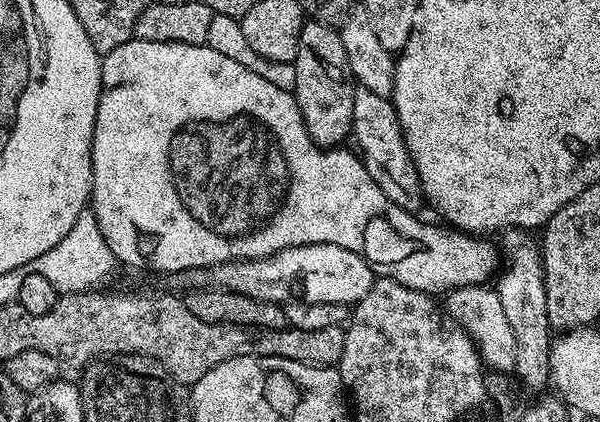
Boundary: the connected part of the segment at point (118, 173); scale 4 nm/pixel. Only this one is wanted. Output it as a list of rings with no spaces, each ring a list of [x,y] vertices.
[[[134,38],[126,42],[123,46],[119,46],[115,50],[104,53],[101,62],[101,97],[99,98],[99,110],[95,114],[95,134],[93,135],[93,149],[91,150],[91,162],[93,163],[93,195],[91,197],[91,209],[95,218],[98,220],[99,228],[102,231],[103,238],[106,239],[107,245],[111,248],[111,254],[117,262],[122,265],[130,264],[133,268],[142,268],[145,272],[166,272],[172,274],[175,272],[190,272],[193,268],[214,268],[216,264],[226,264],[232,260],[258,260],[264,256],[275,254],[279,250],[287,250],[297,246],[307,246],[308,244],[334,244],[335,246],[343,246],[343,250],[351,250],[355,254],[359,254],[368,262],[378,277],[386,276],[395,282],[399,282],[403,286],[407,286],[411,290],[419,290],[420,292],[428,292],[430,294],[448,294],[455,288],[466,288],[467,286],[475,286],[476,284],[485,286],[490,283],[498,275],[499,272],[499,248],[496,243],[493,244],[492,239],[478,238],[473,234],[466,234],[460,230],[450,230],[448,227],[436,228],[433,224],[424,224],[420,219],[420,215],[408,212],[405,208],[395,206],[395,202],[391,202],[391,198],[387,198],[387,194],[383,194],[383,190],[379,190],[379,186],[375,186],[375,178],[371,178],[371,174],[367,174],[364,162],[361,161],[360,155],[356,151],[348,152],[345,146],[334,146],[332,148],[320,148],[315,141],[307,134],[307,126],[303,122],[303,114],[297,105],[297,97],[287,90],[279,90],[279,86],[274,86],[272,82],[267,82],[267,78],[259,78],[259,74],[251,74],[251,70],[247,70],[247,66],[239,66],[239,62],[235,62],[232,58],[226,58],[225,55],[219,54],[219,50],[209,47],[208,44],[183,44],[172,40],[155,40],[152,38]]]

